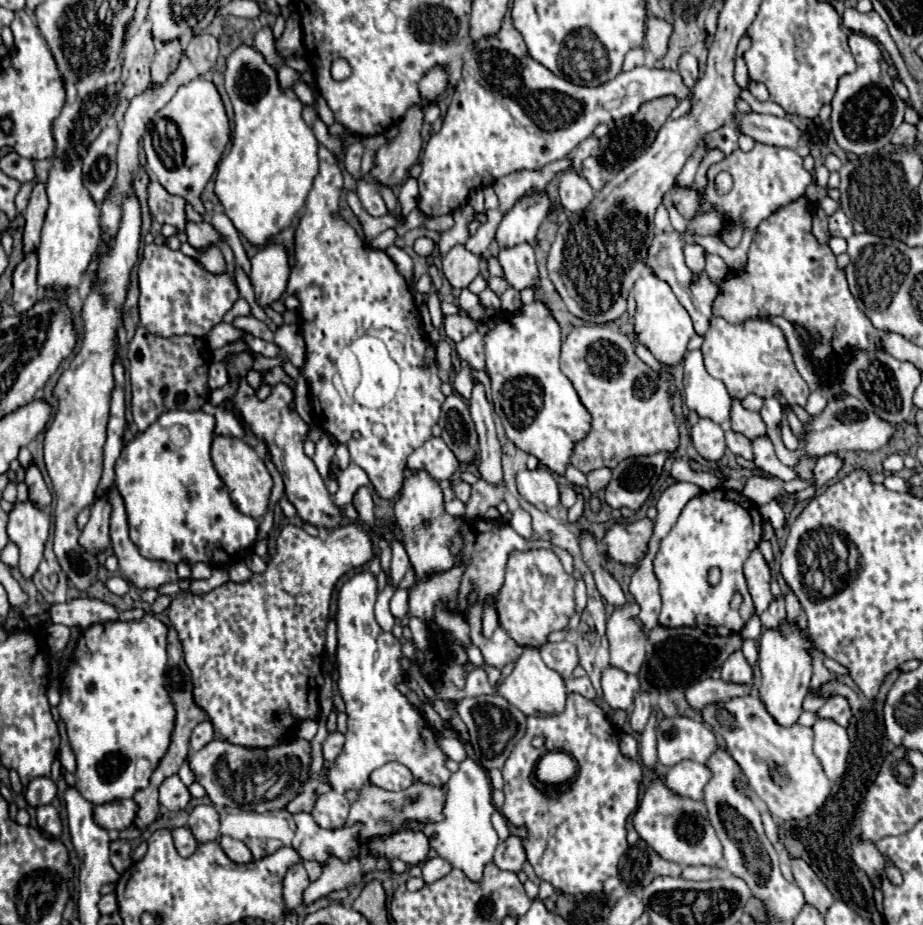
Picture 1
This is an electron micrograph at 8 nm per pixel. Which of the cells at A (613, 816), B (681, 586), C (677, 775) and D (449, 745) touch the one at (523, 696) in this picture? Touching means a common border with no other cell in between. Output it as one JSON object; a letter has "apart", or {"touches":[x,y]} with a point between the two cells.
{"A":{"touches":[552,713]},"B":"apart","C":"apart","D":"apart"}

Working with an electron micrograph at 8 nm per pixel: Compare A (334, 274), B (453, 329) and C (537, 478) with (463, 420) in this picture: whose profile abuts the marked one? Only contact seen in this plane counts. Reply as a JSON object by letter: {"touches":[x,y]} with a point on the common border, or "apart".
{"A":{"touches":[440,410]},"B":"apart","C":"apart"}

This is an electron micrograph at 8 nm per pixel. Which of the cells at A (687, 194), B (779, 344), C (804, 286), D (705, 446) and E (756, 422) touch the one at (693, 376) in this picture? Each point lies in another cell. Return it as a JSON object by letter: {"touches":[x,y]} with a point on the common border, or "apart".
{"A":"apart","B":{"touches":[715,377]},"C":"apart","D":{"touches":[711,421]},"E":{"touches":[730,412]}}

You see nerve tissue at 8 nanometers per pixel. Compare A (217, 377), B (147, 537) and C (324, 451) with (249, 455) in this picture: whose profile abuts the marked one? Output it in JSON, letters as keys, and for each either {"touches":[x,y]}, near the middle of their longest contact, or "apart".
{"A":"apart","B":{"touches":[226,485]},"C":"apart"}

